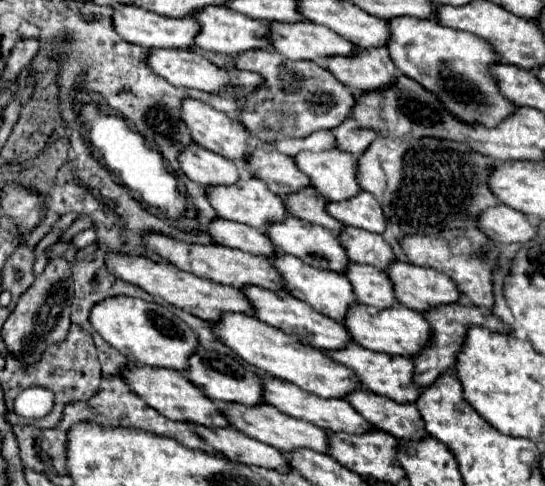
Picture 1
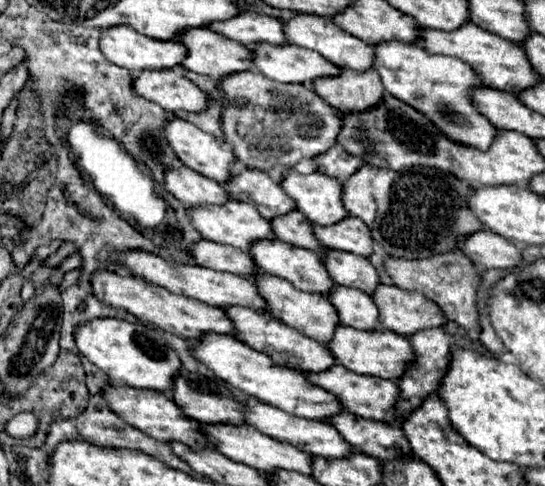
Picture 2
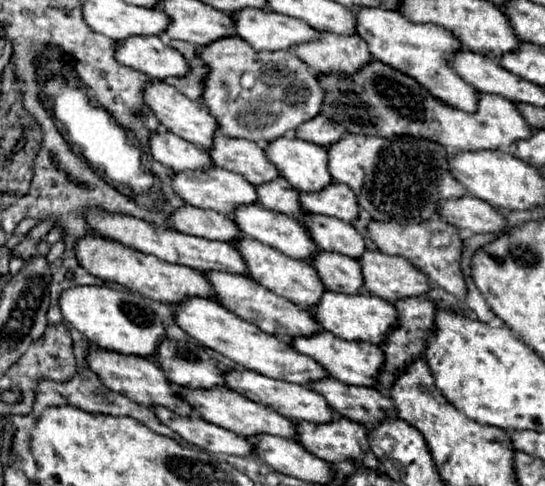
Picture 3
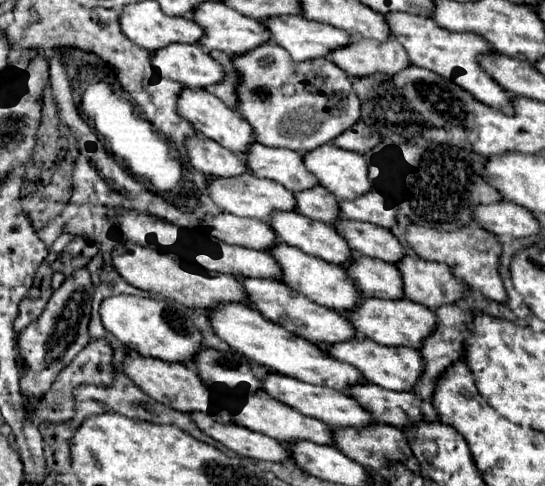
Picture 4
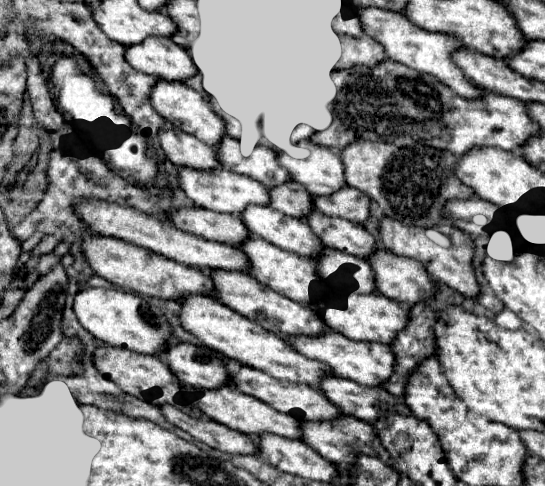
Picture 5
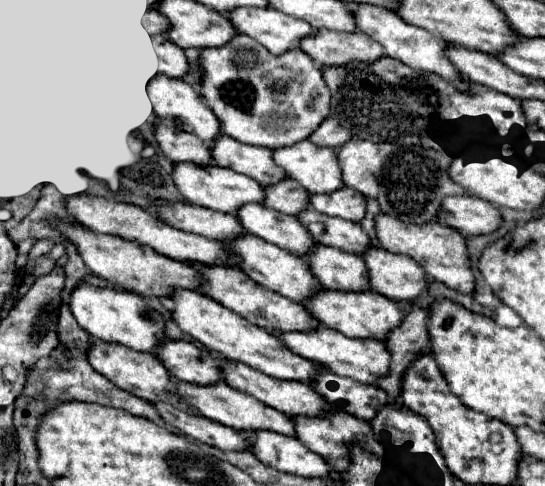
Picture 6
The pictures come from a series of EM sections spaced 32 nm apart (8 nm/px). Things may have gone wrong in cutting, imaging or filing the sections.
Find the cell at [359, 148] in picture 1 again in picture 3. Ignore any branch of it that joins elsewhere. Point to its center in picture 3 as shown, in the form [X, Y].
[324, 132]

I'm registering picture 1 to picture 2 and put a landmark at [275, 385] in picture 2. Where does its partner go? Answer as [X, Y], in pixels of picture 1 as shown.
[286, 360]

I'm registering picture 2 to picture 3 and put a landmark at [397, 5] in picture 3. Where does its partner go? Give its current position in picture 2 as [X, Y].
[409, 37]

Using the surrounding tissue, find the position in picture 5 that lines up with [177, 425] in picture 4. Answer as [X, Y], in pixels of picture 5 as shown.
[153, 421]

